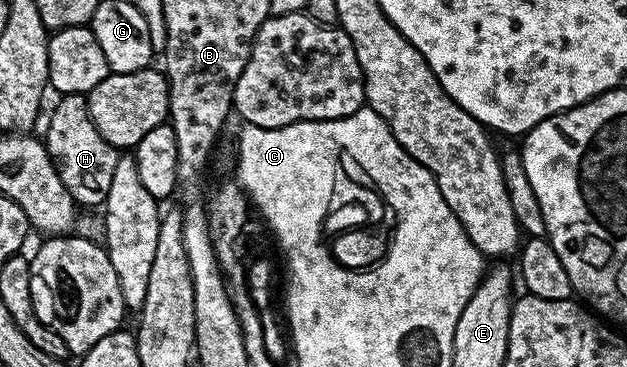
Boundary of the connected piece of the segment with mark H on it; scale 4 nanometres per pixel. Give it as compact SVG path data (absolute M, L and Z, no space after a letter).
M62 95L49 116L49 129L43 135L43 143L61 176L63 186L73 195L78 205L104 205L107 190L111 190L111 178L115 178L118 149L112 148L99 134L89 113L89 101L84 95Z

